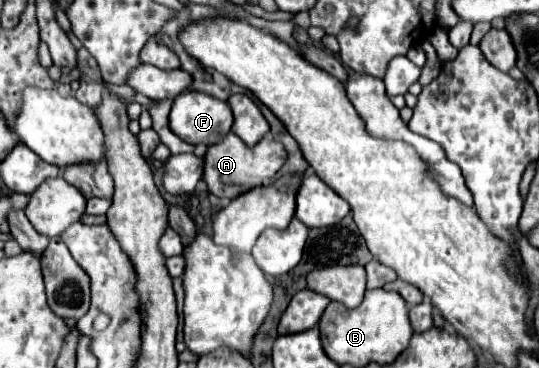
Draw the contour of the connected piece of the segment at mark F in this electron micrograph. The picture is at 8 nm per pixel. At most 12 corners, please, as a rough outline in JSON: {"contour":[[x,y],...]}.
{"contour":[[187,90],[169,126],[187,144],[221,142],[231,132],[227,102]]}

